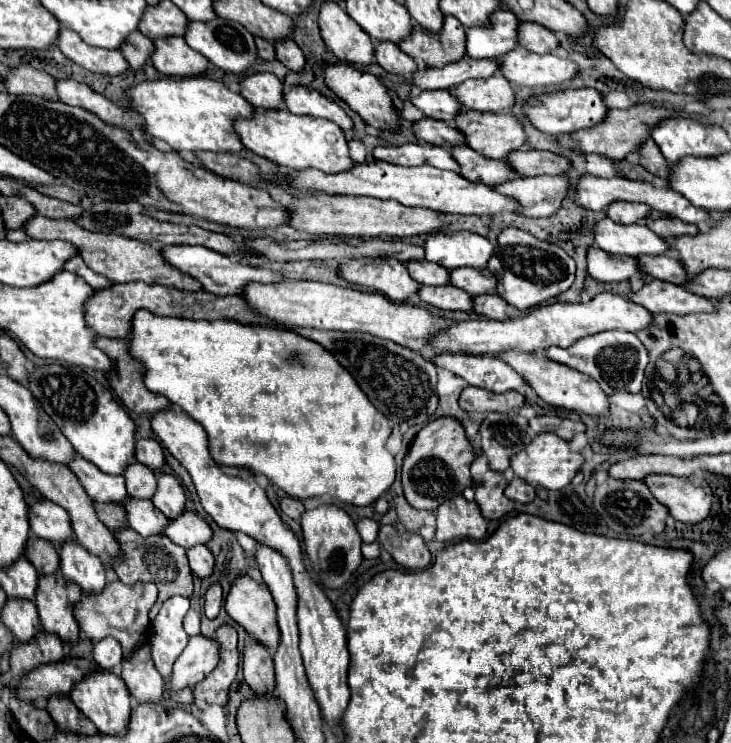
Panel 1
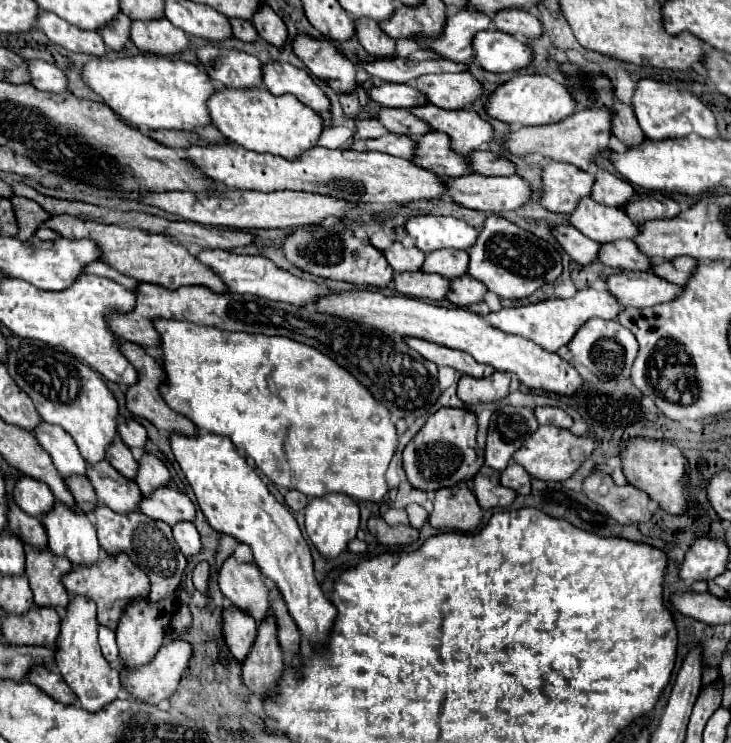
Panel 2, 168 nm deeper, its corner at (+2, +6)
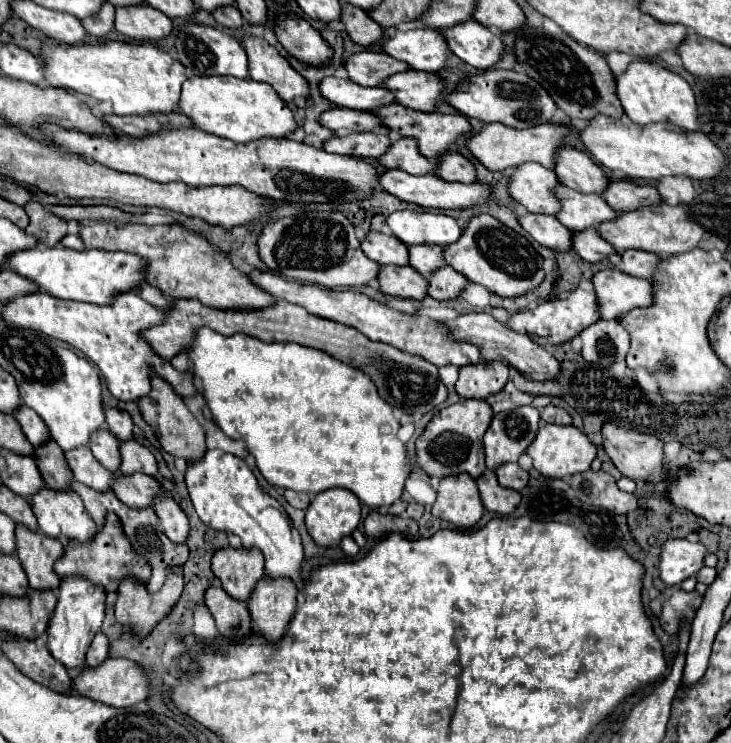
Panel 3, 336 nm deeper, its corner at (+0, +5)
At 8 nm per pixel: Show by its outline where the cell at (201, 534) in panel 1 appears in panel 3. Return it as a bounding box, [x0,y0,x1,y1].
[111,473,161,509]

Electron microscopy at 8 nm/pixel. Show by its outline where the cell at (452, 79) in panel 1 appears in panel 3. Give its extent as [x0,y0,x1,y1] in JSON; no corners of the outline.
[343,51,407,87]

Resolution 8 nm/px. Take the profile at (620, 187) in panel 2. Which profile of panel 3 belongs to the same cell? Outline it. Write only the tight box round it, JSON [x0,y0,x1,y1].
[555,147,609,193]

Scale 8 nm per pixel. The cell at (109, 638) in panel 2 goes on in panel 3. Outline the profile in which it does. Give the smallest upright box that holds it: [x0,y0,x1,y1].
[85,633,109,667]

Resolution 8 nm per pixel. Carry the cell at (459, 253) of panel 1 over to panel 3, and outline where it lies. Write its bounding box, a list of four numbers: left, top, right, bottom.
[385,211,461,245]

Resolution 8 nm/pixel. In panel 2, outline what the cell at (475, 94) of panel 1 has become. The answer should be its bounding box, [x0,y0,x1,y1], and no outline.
[411,74,483,110]

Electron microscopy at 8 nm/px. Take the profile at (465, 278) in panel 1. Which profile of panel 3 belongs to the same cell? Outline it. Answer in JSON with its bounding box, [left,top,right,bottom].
[409,245,443,277]

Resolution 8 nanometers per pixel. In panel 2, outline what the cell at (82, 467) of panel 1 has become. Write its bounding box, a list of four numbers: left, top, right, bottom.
[35,422,89,478]

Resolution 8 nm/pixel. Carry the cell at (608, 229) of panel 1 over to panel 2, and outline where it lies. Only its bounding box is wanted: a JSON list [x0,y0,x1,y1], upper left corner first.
[569,198,639,244]

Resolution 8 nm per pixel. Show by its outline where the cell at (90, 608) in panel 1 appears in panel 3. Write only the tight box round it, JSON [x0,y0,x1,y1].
[55,513,151,593]

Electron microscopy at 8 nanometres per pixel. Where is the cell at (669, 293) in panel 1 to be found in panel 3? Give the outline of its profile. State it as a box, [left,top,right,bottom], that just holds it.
[591,269,653,319]

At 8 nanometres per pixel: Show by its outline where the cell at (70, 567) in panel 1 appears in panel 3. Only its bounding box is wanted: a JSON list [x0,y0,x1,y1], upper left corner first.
[29,487,97,543]

